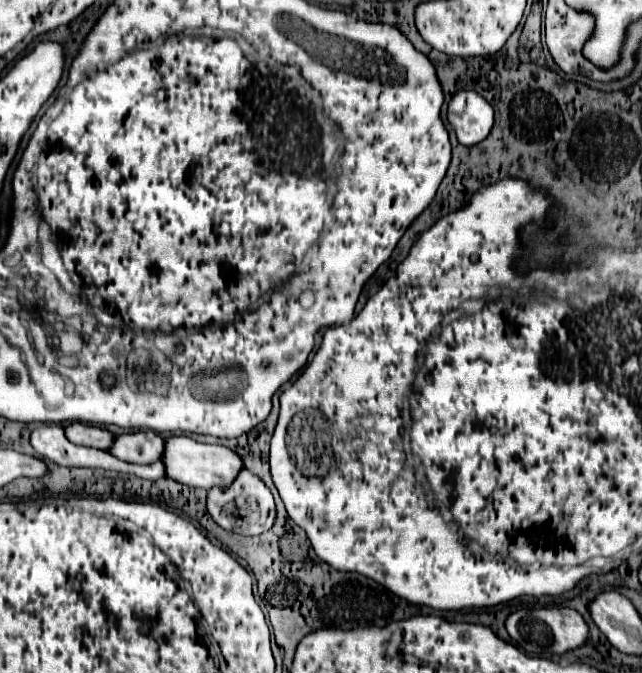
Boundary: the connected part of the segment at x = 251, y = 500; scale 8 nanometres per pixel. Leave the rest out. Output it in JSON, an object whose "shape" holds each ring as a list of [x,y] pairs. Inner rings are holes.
{"shape":[[[247,469],[239,473],[229,489],[211,489],[207,497],[207,509],[219,527],[239,535],[261,535],[269,531],[275,521],[275,503],[271,491],[257,475]]]}

